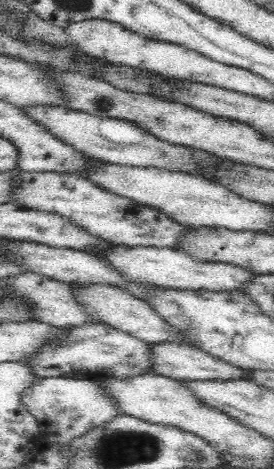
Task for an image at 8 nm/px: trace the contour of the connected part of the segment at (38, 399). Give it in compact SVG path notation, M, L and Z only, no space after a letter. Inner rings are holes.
M44 378L36 382L24 394L24 407L36 417L40 425L60 425L46 426L46 438L53 445L71 443L72 440L88 434L92 428L100 428L122 415L120 403L116 403L112 395L106 394L102 383L76 378Z

